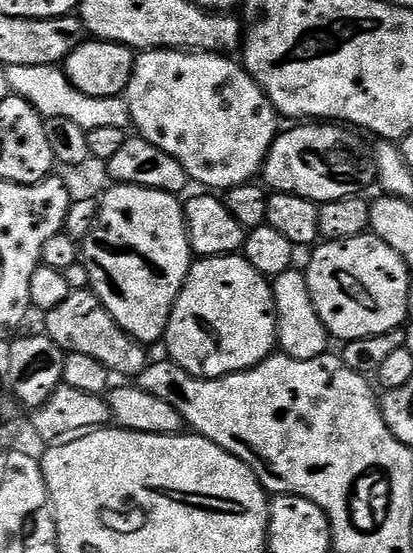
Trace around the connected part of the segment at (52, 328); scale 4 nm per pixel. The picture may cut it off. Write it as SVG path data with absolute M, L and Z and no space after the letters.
M88 288L70 292L59 307L44 314L44 332L54 343L66 353L78 353L79 355L91 355L91 359L99 359L103 367L109 369L110 374L122 373L122 378L133 379L137 374L145 370L147 364L146 346L137 341L111 315L101 306L101 301Z

